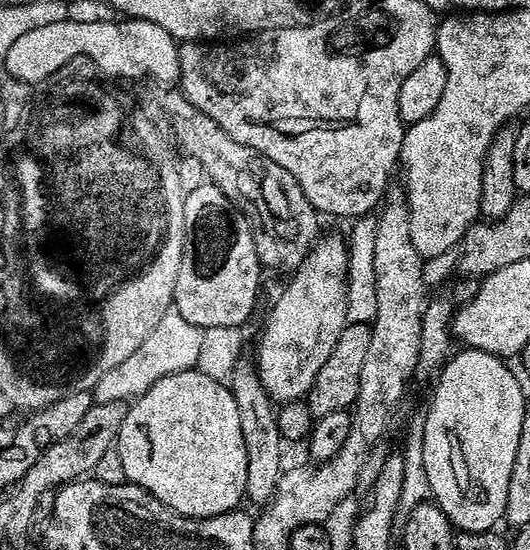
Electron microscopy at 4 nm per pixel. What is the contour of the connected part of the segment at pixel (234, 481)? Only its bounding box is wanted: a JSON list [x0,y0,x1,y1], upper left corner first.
[115,369,247,518]

